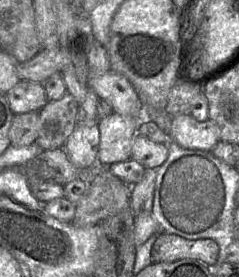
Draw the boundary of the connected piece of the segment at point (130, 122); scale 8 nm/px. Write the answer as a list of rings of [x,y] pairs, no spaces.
[[[112,112],[97,122],[100,131],[98,163],[111,164],[129,160],[140,120]]]

